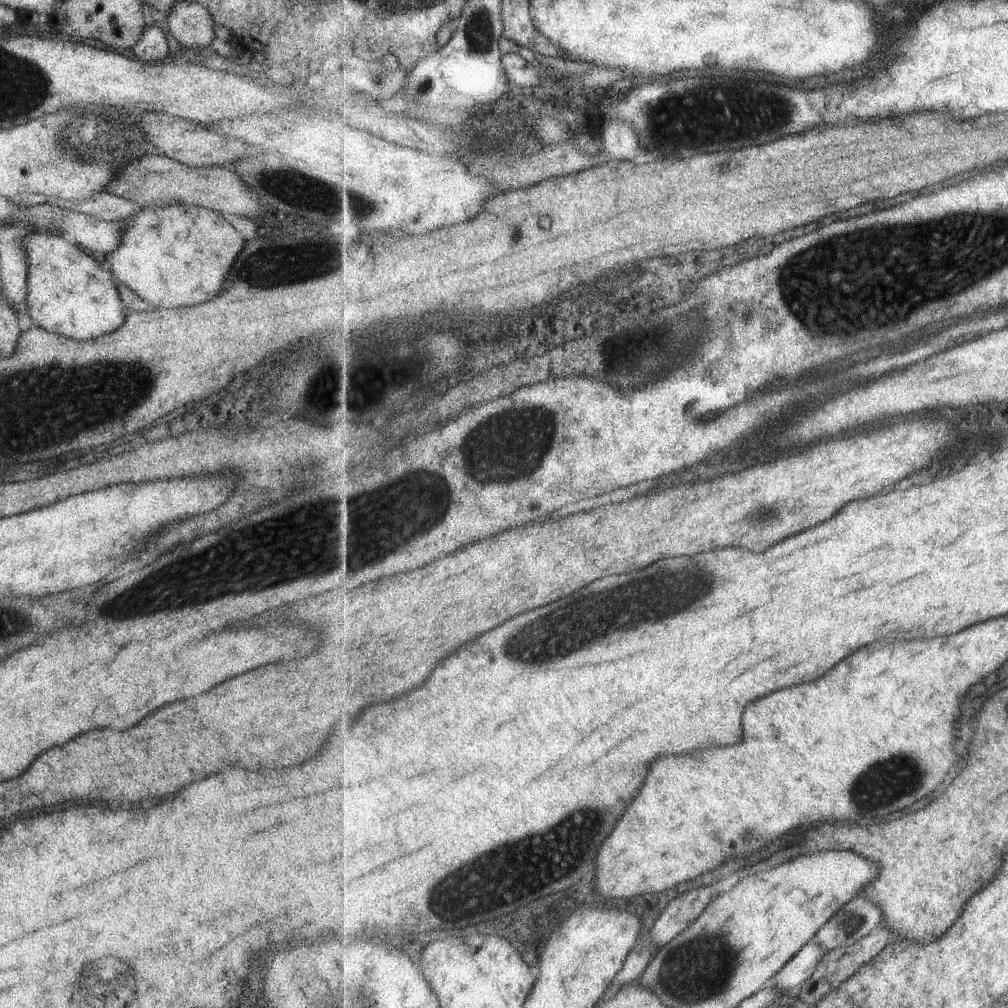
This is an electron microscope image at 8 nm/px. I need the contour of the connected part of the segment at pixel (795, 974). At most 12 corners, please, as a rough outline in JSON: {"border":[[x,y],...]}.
{"border":[[809,941],[768,982],[793,990],[811,978],[825,950]]}

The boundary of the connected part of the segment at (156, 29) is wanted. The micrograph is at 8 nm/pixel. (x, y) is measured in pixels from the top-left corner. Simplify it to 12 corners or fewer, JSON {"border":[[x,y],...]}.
{"border":[[145,24],[131,50],[140,61],[170,56],[161,28]]}

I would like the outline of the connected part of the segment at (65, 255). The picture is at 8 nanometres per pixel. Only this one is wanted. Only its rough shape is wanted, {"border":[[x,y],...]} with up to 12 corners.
{"border":[[23,238],[27,312],[71,340],[125,311],[110,271],[68,238]]}

